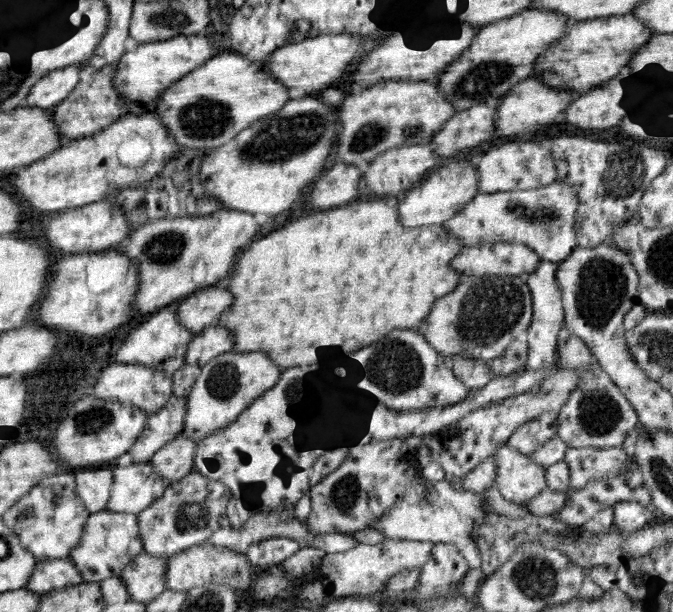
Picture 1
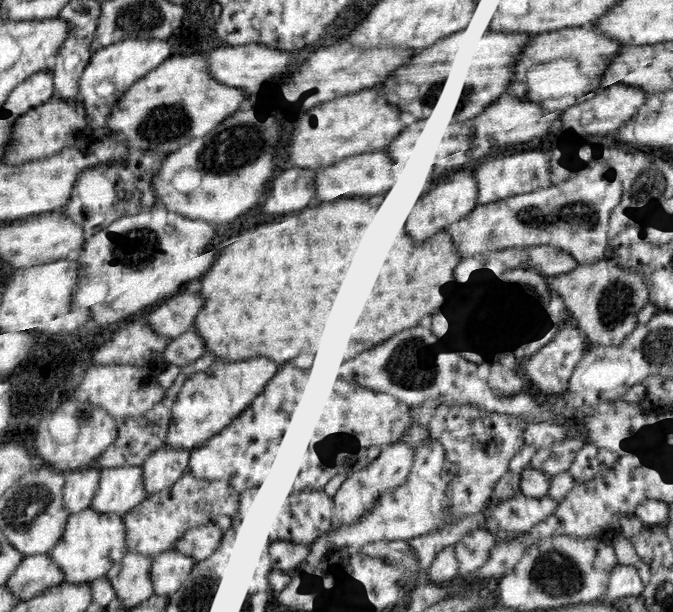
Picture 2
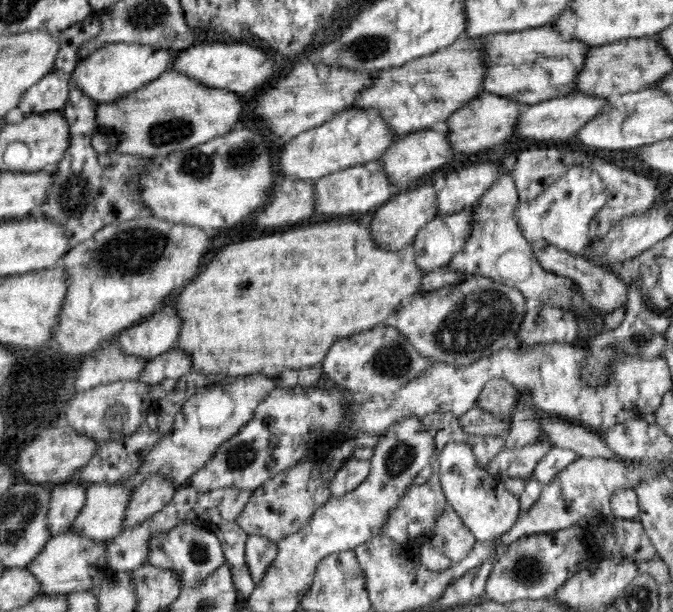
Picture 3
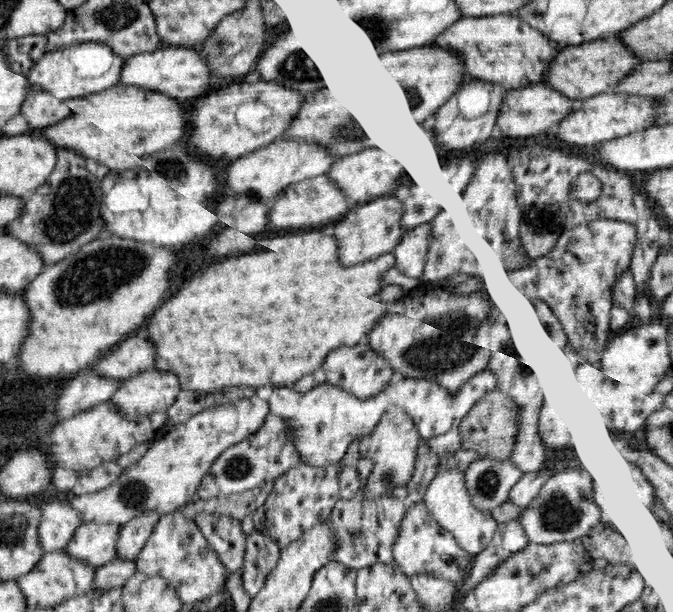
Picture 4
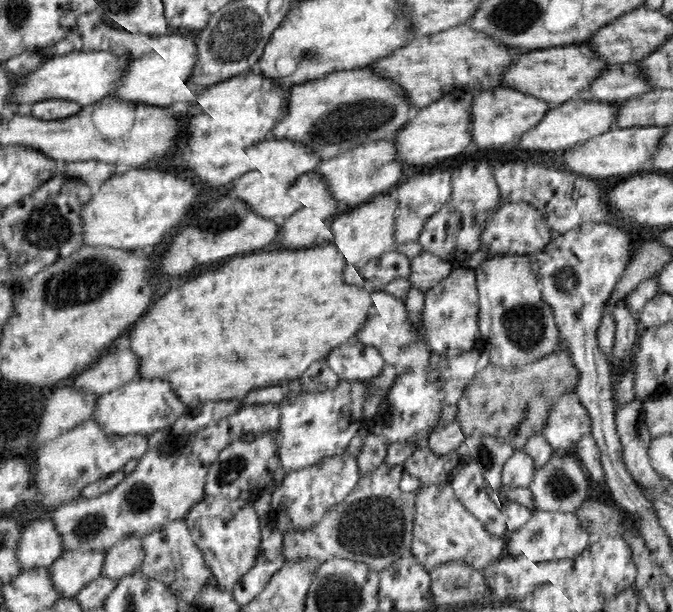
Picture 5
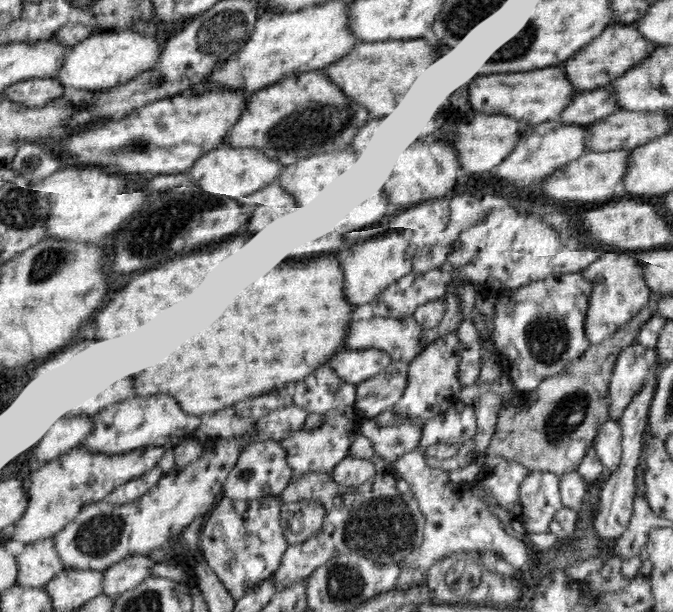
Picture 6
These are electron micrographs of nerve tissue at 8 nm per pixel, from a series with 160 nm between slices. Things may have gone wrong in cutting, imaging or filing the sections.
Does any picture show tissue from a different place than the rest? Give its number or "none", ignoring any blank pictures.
none

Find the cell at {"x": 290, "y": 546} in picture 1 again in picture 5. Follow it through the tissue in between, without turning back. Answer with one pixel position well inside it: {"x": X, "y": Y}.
{"x": 271, "y": 558}

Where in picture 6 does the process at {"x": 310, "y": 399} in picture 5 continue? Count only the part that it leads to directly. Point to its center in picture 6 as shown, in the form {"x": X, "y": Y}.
{"x": 321, "y": 450}

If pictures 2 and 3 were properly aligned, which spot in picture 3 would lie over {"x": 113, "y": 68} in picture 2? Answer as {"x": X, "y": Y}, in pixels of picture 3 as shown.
{"x": 132, "y": 68}

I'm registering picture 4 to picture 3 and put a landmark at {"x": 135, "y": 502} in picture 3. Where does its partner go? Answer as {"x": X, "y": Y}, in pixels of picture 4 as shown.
{"x": 142, "y": 509}

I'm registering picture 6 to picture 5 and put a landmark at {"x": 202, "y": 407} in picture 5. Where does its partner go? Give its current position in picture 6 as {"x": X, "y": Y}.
{"x": 217, "y": 411}

